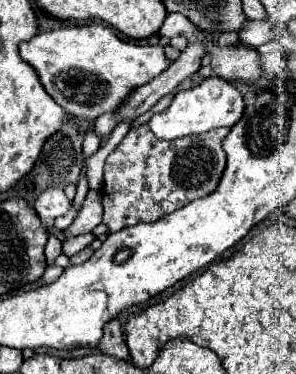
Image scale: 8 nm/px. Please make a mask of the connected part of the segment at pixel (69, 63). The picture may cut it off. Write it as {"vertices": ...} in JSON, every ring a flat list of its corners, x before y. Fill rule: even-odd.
{"vertices":[[103,23,75,25,53,31,41,31,31,41,19,45,21,57,35,67,45,91,73,117,87,123,83,139,83,161,99,149,95,121,119,107,119,103,135,89,159,77,171,67,163,47,133,45,119,39,111,27]]}

